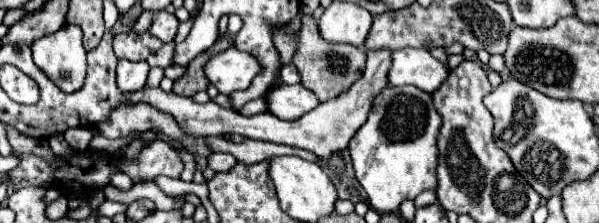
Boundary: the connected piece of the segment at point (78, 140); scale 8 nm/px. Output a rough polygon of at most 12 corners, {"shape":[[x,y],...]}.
{"shape":[[70,129],[64,139],[76,151],[86,151],[98,131]]}

